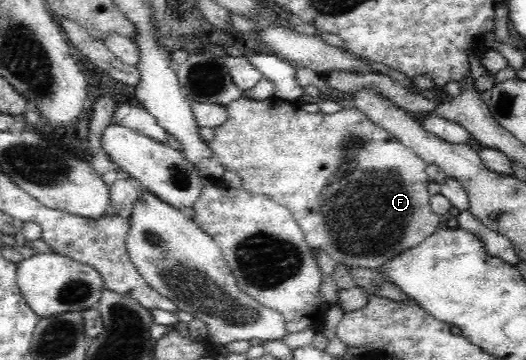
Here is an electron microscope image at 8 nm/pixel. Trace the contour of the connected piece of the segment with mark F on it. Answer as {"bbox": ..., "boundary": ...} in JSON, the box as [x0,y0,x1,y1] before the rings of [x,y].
{"bbox":[208,95,441,271],"boundary":[[[273,95],[263,101],[247,99],[241,96],[225,106],[227,119],[223,125],[214,129],[214,138],[208,143],[211,154],[223,168],[235,172],[241,178],[242,189],[248,193],[266,194],[279,205],[286,206],[294,215],[295,222],[302,230],[307,244],[311,249],[320,247],[326,251],[337,263],[343,263],[348,267],[369,268],[375,271],[382,271],[385,265],[402,253],[409,252],[410,249],[417,248],[419,244],[427,240],[427,237],[436,233],[439,228],[441,218],[435,214],[430,207],[428,186],[431,183],[427,176],[428,165],[420,159],[414,151],[403,146],[401,142],[388,131],[377,127],[371,123],[360,111],[354,108],[342,108],[336,113],[323,115],[323,112],[309,113],[301,109],[296,103],[288,102]]]}

